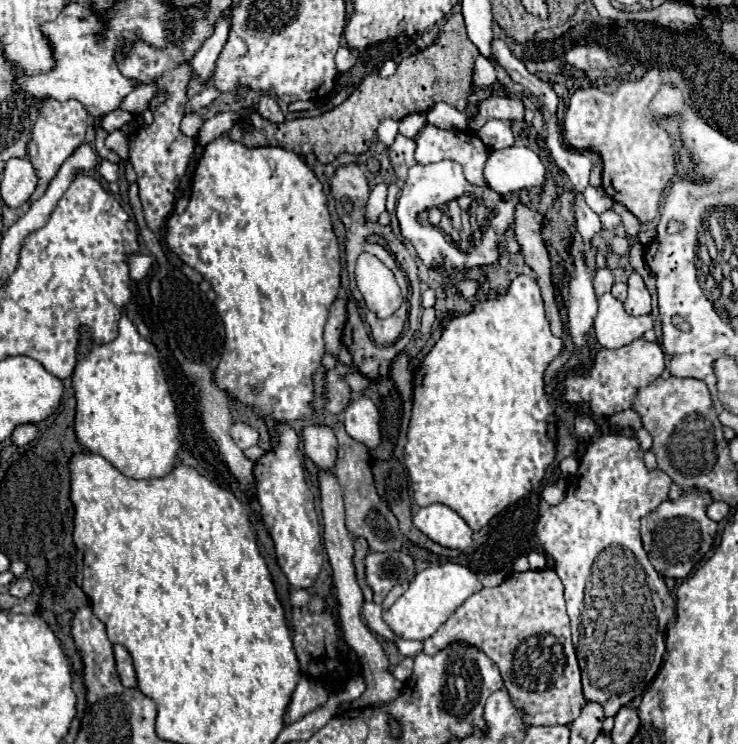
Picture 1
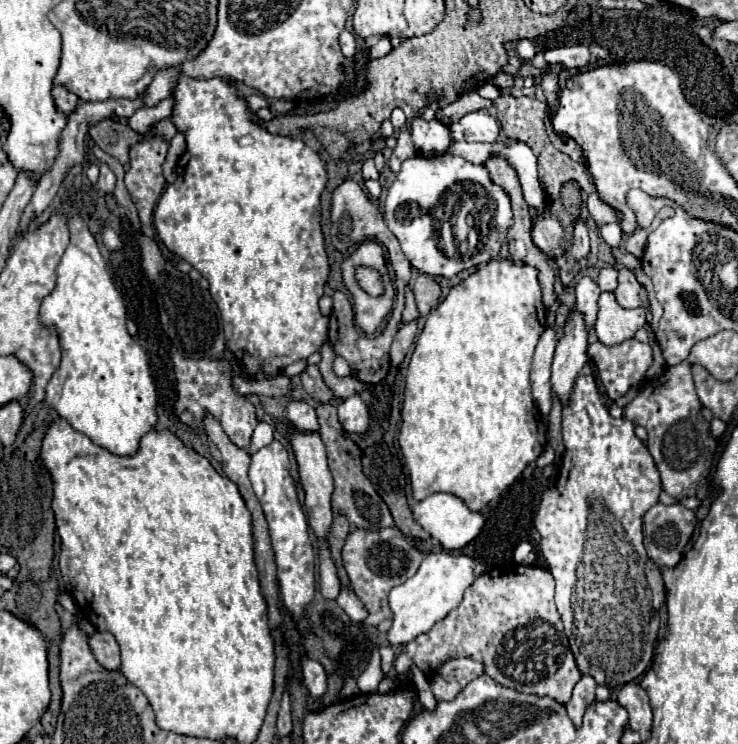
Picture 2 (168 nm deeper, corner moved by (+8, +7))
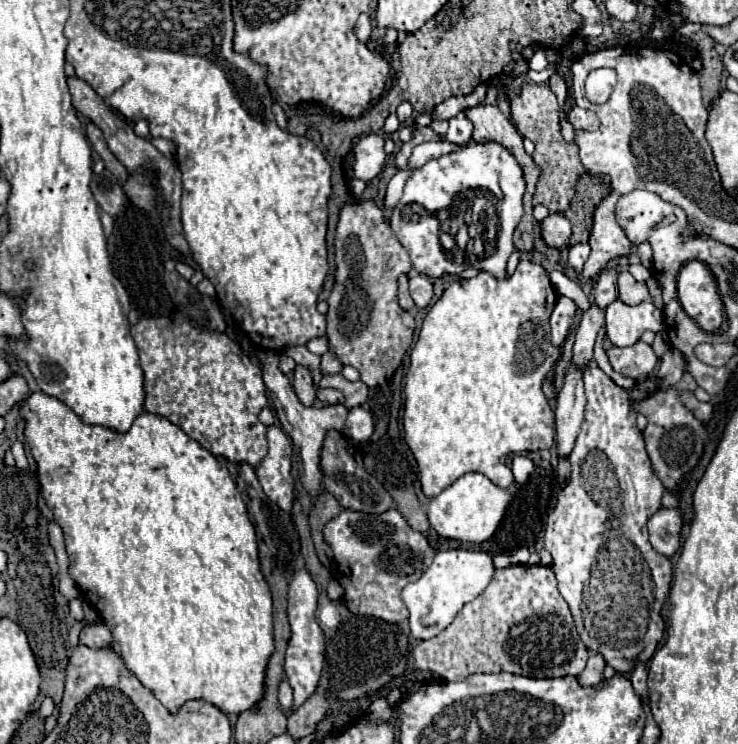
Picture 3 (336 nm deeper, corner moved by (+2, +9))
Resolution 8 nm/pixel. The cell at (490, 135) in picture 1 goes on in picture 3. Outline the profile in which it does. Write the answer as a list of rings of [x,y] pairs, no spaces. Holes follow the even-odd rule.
[[[458,114],[458,116],[450,118],[450,128],[448,128],[446,140],[454,142],[454,144],[468,142],[472,138],[472,128],[474,128],[472,122],[464,114]]]

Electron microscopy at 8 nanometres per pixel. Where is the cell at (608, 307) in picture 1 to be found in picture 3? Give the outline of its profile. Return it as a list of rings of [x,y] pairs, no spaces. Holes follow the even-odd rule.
[[[614,300],[606,308],[606,336],[614,346],[632,346],[646,330],[664,330],[664,316],[652,302],[628,306]]]

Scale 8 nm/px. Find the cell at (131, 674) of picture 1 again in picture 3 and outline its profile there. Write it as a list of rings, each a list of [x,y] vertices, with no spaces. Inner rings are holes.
[[[96,624],[80,632],[80,644],[88,648],[112,648],[114,636],[106,624]]]

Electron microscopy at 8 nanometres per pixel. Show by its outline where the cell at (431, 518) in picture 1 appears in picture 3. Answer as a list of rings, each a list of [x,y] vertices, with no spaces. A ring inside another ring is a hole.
[[[470,472],[458,478],[452,486],[448,486],[444,492],[440,492],[436,498],[430,500],[428,522],[442,538],[480,544],[496,532],[510,500],[512,500],[510,490],[494,486],[486,476],[478,472]]]

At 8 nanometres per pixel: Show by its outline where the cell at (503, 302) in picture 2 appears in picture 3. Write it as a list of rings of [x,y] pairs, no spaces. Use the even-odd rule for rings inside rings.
[[[524,258],[524,260],[520,260],[516,272],[510,278],[498,280],[488,272],[480,272],[478,276],[474,276],[470,280],[454,282],[450,288],[444,290],[442,298],[428,310],[422,330],[420,330],[420,338],[410,352],[410,370],[406,374],[406,384],[404,384],[404,394],[406,394],[406,404],[404,404],[404,434],[406,436],[404,436],[404,440],[410,446],[416,462],[418,462],[420,484],[422,484],[422,492],[426,496],[430,496],[430,498],[438,496],[444,488],[448,488],[450,484],[454,484],[460,476],[464,476],[468,472],[486,474],[496,486],[508,488],[514,482],[512,468],[508,462],[510,454],[538,452],[544,448],[548,448],[548,450],[552,448],[552,444],[554,444],[554,412],[552,412],[550,402],[542,394],[542,382],[560,358],[560,350],[550,344],[548,320],[550,320],[554,306],[556,306],[556,290],[552,288],[552,284],[548,280],[548,272],[540,264],[534,264]]]

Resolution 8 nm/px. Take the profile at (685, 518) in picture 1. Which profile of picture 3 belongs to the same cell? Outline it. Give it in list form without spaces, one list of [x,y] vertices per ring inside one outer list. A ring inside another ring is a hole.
[[[660,508],[650,520],[648,520],[648,532],[650,532],[650,544],[652,548],[672,558],[680,548],[680,532],[682,532],[682,516],[678,508]]]

